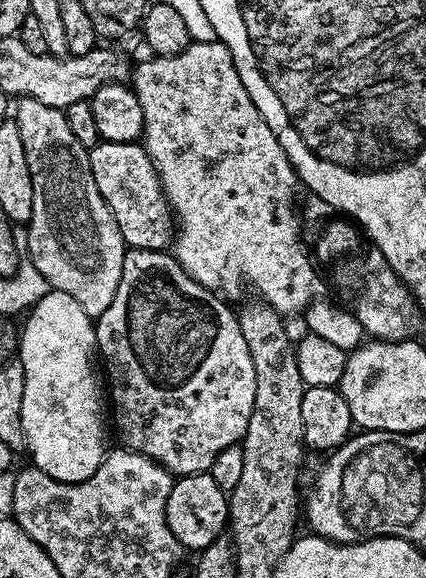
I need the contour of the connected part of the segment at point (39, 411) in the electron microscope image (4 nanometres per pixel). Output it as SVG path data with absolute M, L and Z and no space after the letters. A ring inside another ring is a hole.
M49 289L27 310L24 319L20 329L18 360L26 375L26 391L22 391L22 427L27 452L32 452L31 464L59 481L85 481L98 471L106 452L104 417L100 414L106 405L100 402L101 378L100 381L96 378L98 350L93 318L88 317L82 306L71 295L66 295L66 291Z

